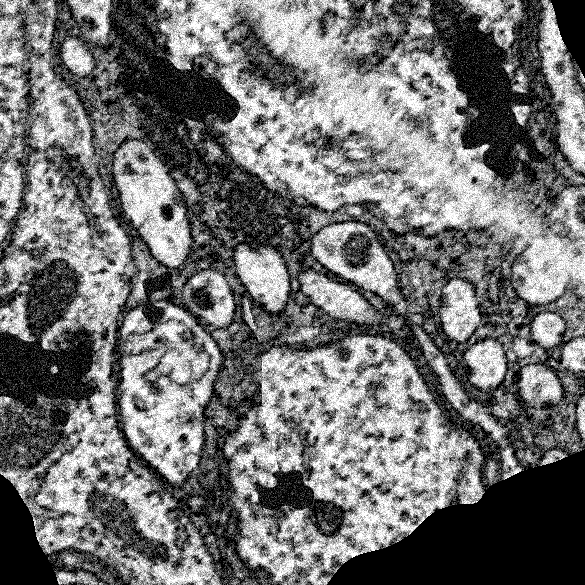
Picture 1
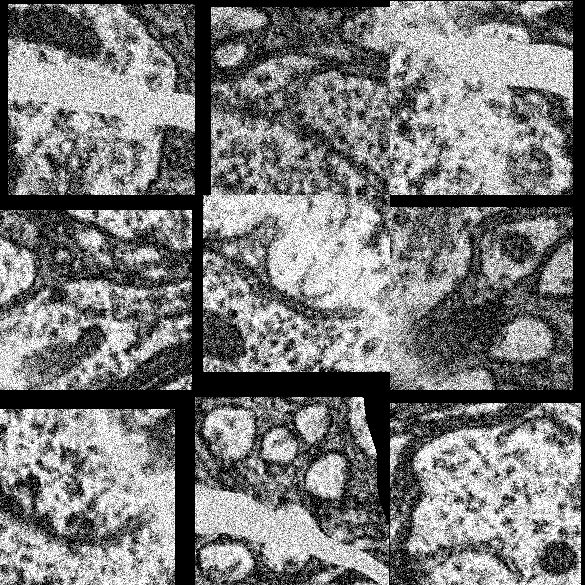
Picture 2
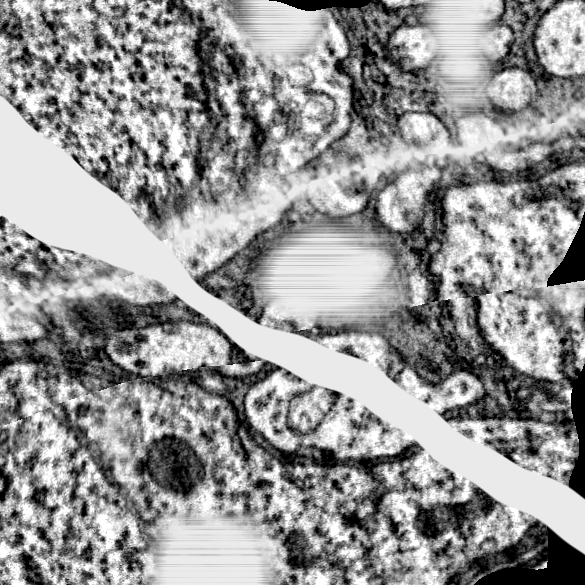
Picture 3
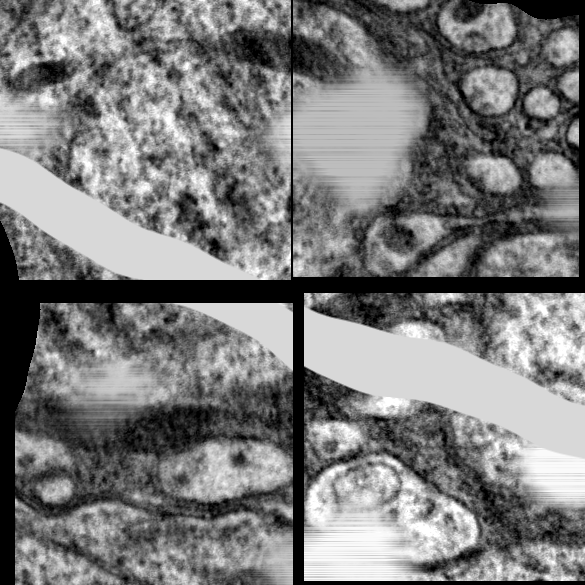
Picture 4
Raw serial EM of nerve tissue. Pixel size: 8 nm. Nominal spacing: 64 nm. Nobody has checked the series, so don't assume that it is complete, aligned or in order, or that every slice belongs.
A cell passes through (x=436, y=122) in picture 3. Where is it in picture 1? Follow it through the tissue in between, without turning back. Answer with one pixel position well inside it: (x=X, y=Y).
(x=460, y=311)

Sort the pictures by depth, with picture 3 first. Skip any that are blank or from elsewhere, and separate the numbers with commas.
3, 2, 4, 1

